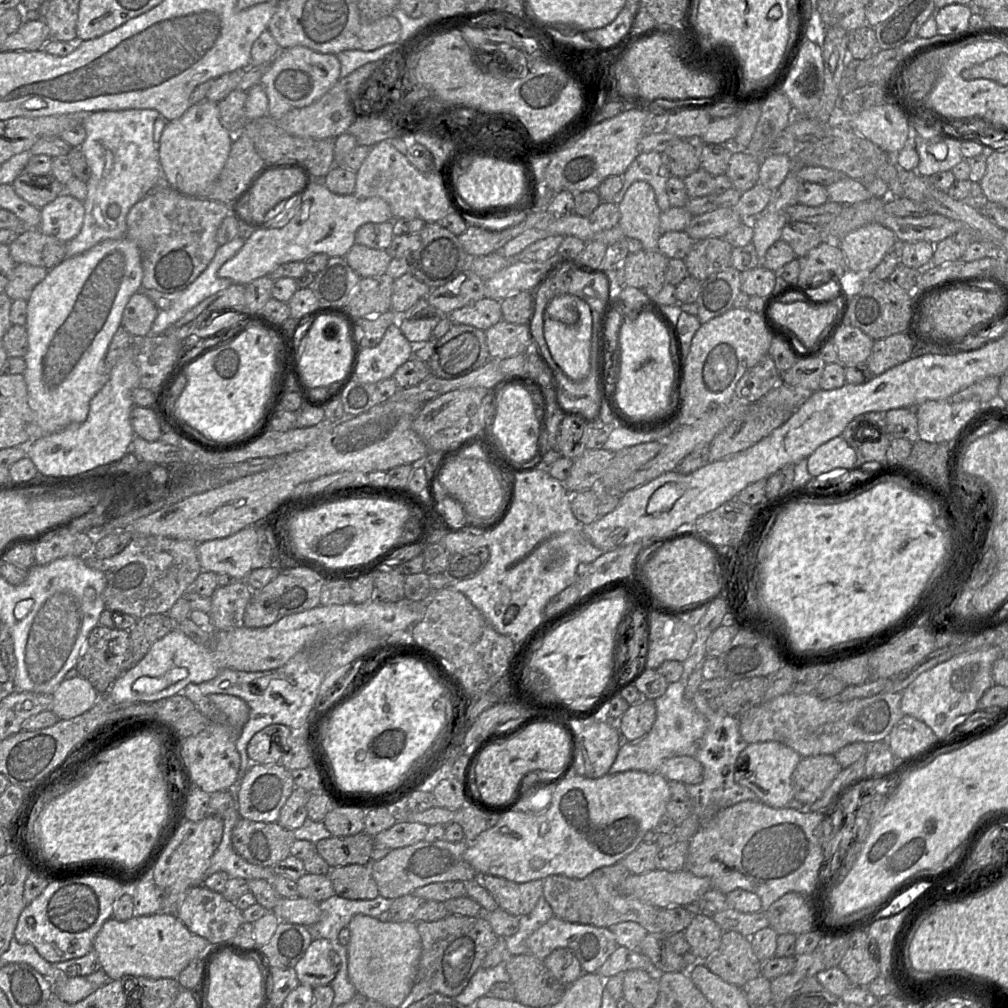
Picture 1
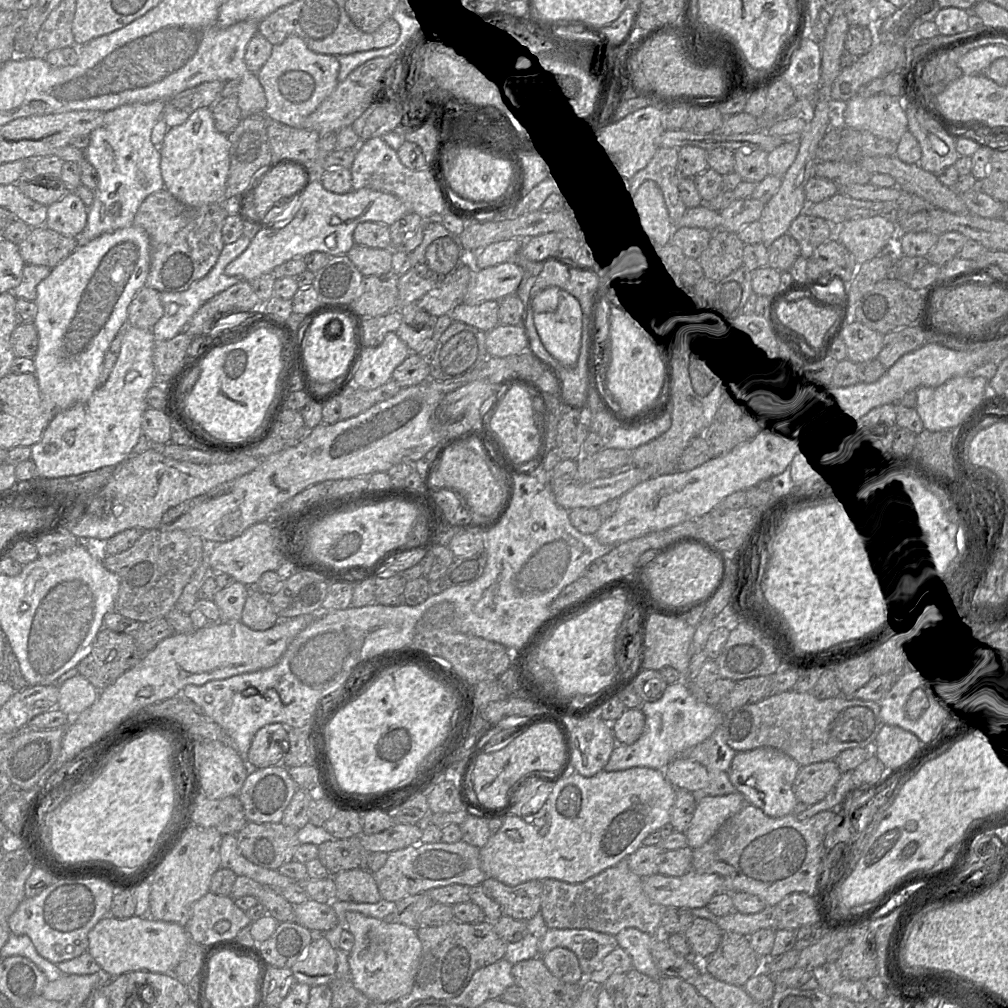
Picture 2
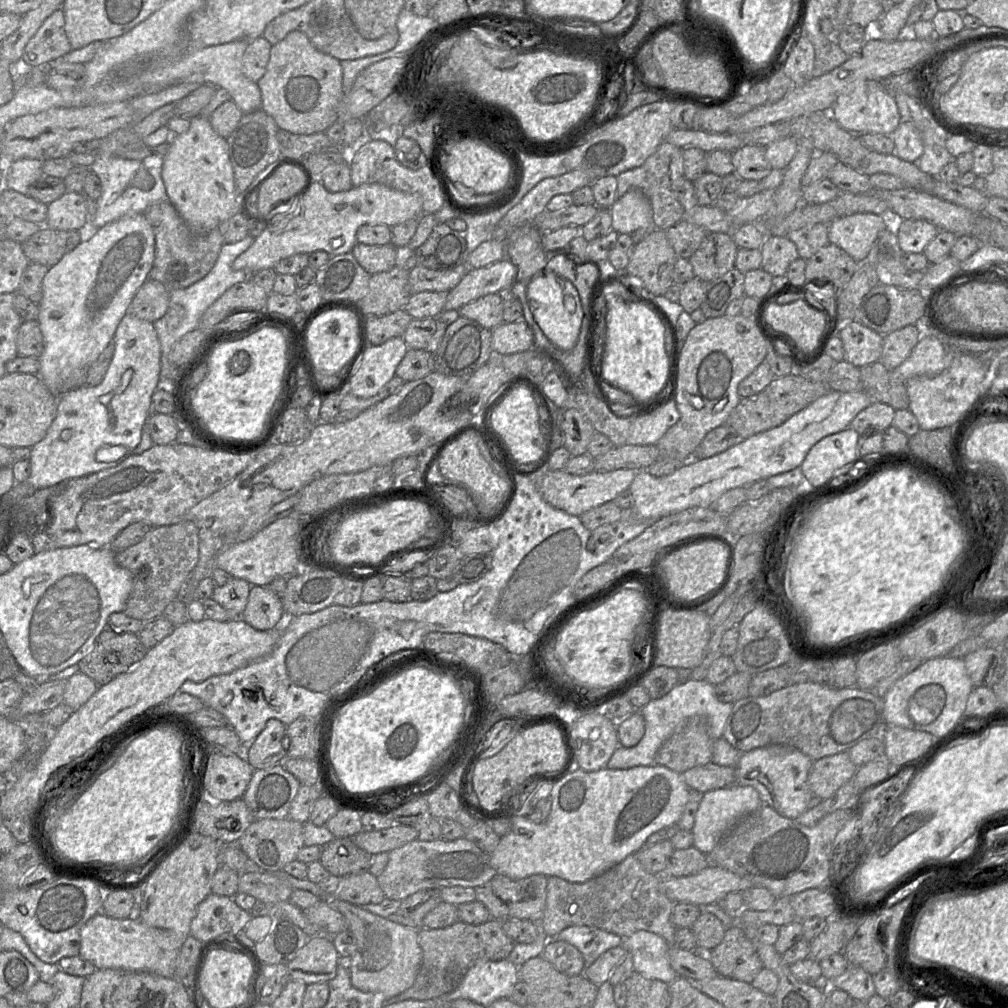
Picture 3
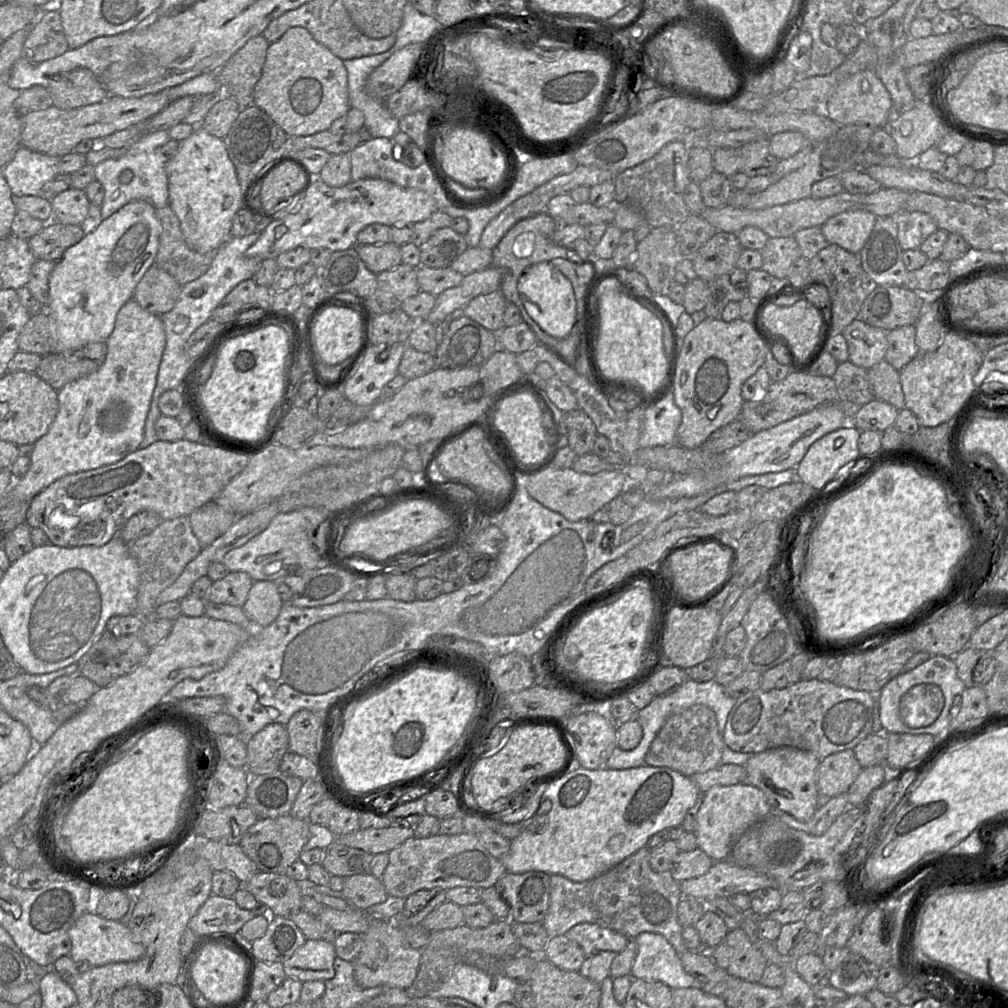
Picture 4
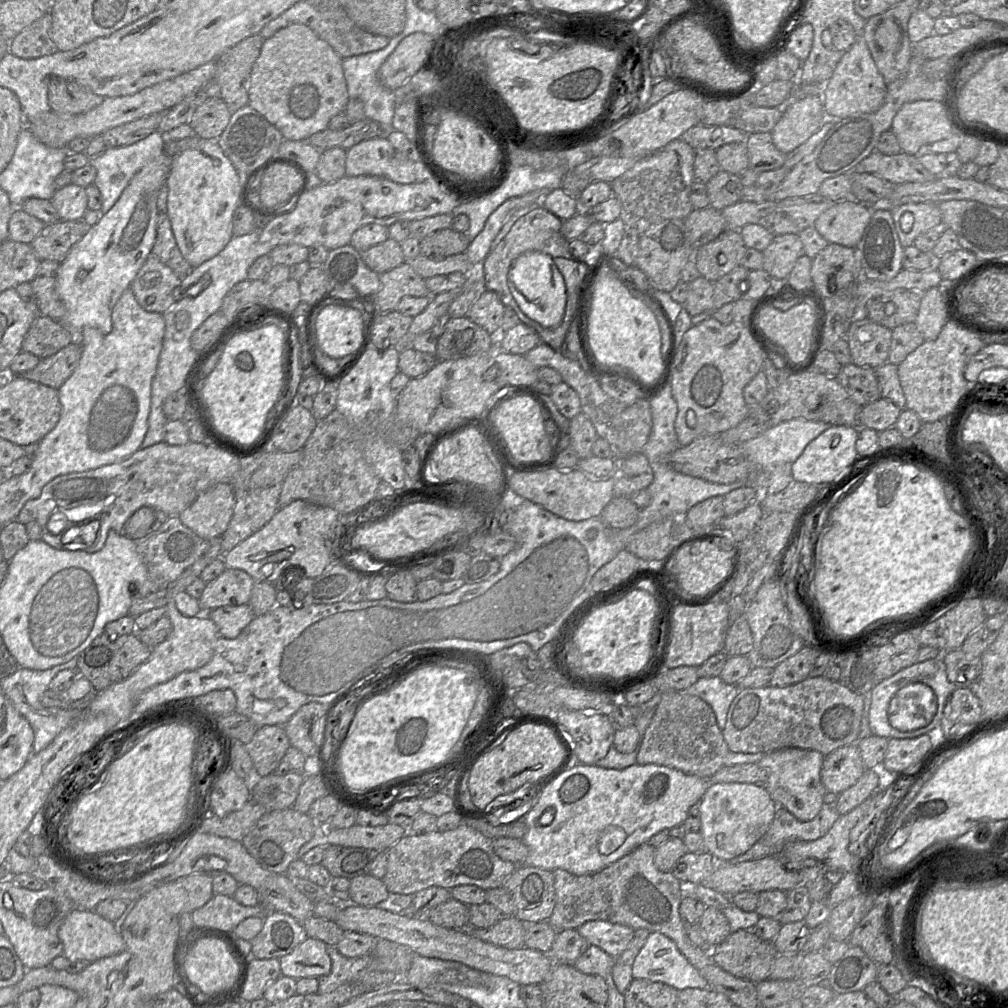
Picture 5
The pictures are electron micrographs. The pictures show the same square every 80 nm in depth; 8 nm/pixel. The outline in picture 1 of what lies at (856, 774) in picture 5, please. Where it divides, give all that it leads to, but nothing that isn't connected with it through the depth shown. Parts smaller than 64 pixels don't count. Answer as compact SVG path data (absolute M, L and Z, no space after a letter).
M834 755L801 758L791 776L794 799L804 805L813 804L841 770Z

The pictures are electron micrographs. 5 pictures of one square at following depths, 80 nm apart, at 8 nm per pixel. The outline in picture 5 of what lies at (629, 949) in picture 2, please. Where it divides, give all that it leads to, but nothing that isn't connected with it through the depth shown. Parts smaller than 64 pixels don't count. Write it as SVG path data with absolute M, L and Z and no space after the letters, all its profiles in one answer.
M650 932L632 964L632 978L662 982L678 991L686 988L709 988L699 970L687 960L670 938L660 932Z

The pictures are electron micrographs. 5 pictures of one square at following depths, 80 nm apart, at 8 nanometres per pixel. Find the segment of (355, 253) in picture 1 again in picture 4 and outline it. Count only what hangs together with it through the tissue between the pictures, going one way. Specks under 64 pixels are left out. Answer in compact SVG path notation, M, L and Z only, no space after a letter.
M392 241L383 244L356 244L354 246L366 267L379 274L402 263L401 246Z

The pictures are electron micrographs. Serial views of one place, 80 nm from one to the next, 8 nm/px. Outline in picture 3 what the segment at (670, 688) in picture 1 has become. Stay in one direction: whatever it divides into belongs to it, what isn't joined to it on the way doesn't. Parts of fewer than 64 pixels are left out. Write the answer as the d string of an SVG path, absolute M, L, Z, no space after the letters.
M688 679L686 681L679 681L666 695L664 695L661 698L658 699L651 699L641 710L635 710L635 711L640 711L641 715L644 718L645 721L645 733L644 736L642 737L642 739L638 742L637 745L630 747L630 748L626 748L623 746L618 746L617 749L614 751L612 757L610 758L609 762L606 765L607 769L611 769L611 770L617 770L617 769L629 769L629 768L633 768L633 767L637 767L637 766L650 766L655 764L655 755L657 753L657 751L660 749L660 747L663 745L664 742L666 742L673 734L679 732L683 727L684 727L684 721L686 721L688 718L692 717L692 716L701 716L701 717L705 717L708 721L708 726L709 726L709 735L713 740L716 740L718 738L721 738L723 735L723 731L724 731L724 727L726 724L726 720L731 712L733 704L732 703L726 703L726 702L721 702L719 701L716 696L715 696L715 691L714 691L714 685L709 683L707 680L700 680L700 681L696 681L696 680L691 680Z

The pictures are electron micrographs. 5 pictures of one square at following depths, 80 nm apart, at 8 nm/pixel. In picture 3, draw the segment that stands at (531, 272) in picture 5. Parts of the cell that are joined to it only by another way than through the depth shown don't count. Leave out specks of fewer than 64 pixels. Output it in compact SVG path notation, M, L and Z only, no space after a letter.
M543 271L527 285L526 297L532 316L545 337L557 349L571 351L577 344L584 317L580 297L574 285L553 272Z

